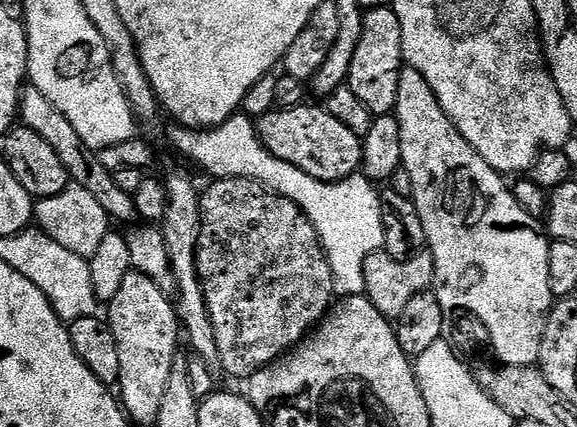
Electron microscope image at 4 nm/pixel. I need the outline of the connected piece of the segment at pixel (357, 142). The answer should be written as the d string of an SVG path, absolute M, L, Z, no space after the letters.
M312 103L296 105L290 109L274 107L267 115L263 115L256 122L261 141L276 157L289 161L309 173L318 177L320 181L341 181L344 177L354 176L362 168L361 142L362 137L343 119L331 113L328 107L321 109Z

